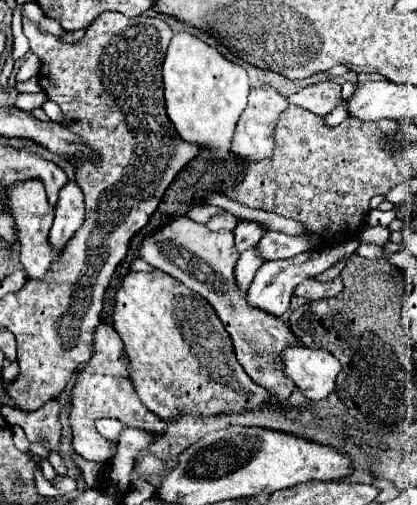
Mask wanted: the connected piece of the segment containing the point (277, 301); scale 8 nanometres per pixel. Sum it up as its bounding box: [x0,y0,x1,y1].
[247,240,359,316]

